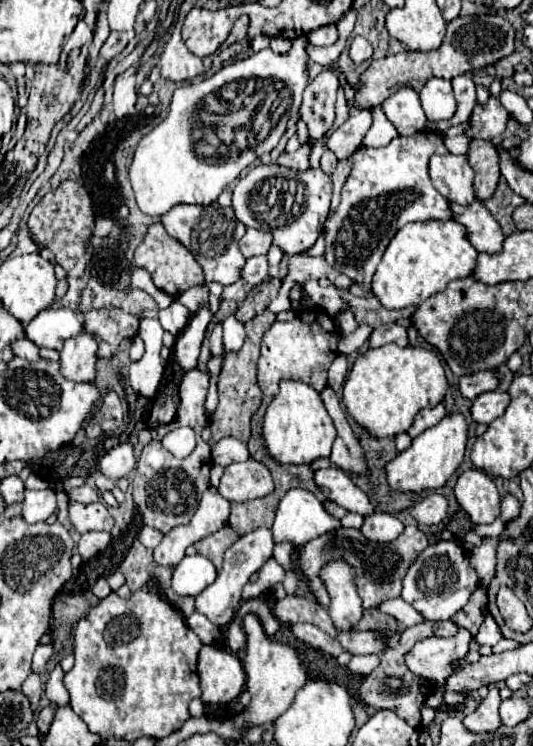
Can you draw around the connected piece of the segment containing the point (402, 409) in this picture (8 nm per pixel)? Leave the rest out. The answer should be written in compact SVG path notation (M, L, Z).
M384 344L380 348L368 348L356 358L344 382L342 404L352 420L372 438L388 438L406 432L422 408L432 408L442 402L446 388L444 368L432 350Z

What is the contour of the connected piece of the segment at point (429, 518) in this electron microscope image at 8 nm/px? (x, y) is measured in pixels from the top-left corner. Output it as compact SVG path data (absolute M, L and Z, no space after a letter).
M430 492L422 502L408 508L420 524L438 524L448 510L448 500L442 494Z

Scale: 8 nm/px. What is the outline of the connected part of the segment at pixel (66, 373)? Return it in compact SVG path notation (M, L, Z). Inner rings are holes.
M82 332L64 342L60 352L60 374L72 382L92 382L96 374L96 340Z

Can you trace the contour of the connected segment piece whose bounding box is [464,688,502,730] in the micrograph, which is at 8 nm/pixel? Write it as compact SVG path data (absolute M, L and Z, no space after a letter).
M492 688L488 698L484 698L482 704L478 706L478 710L464 718L464 724L470 730L494 730L502 726L498 716L498 706L500 706L500 690Z

